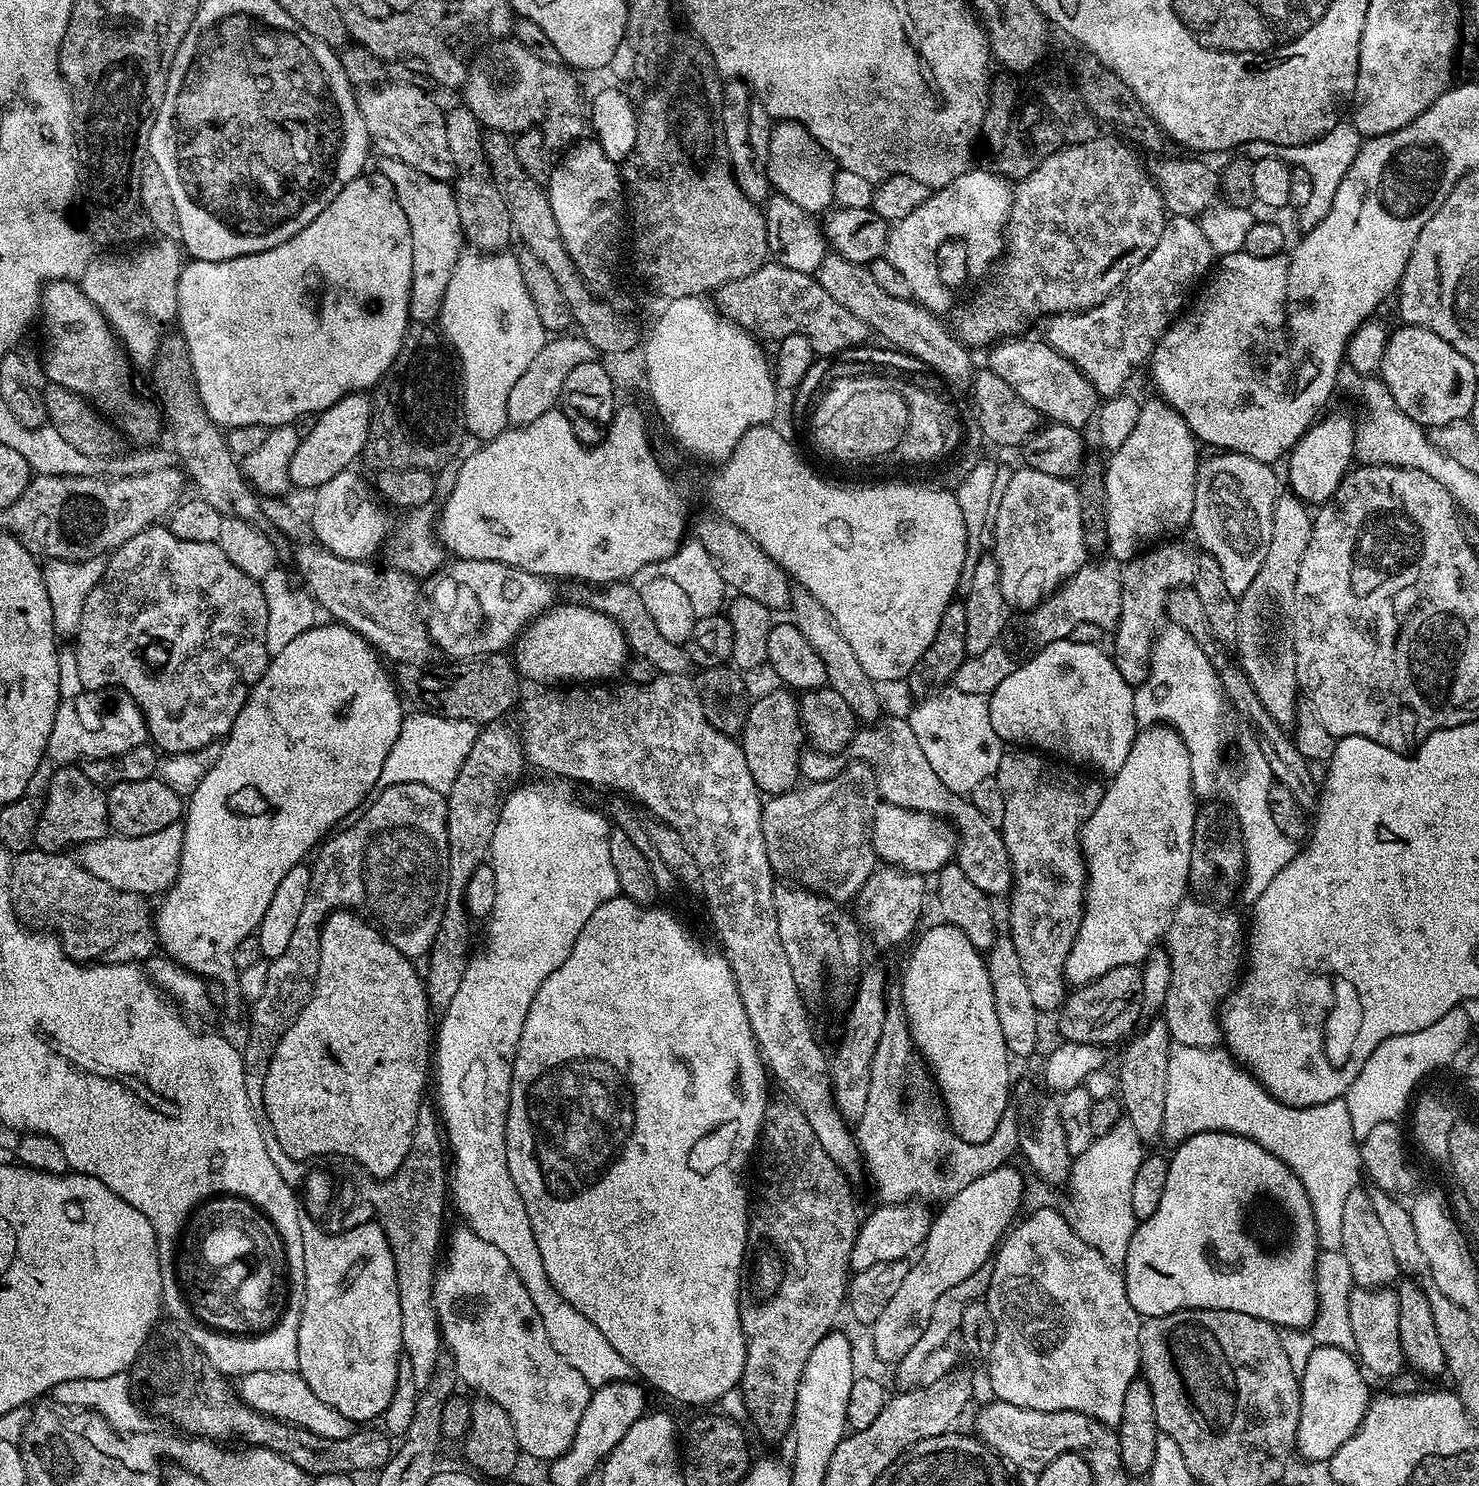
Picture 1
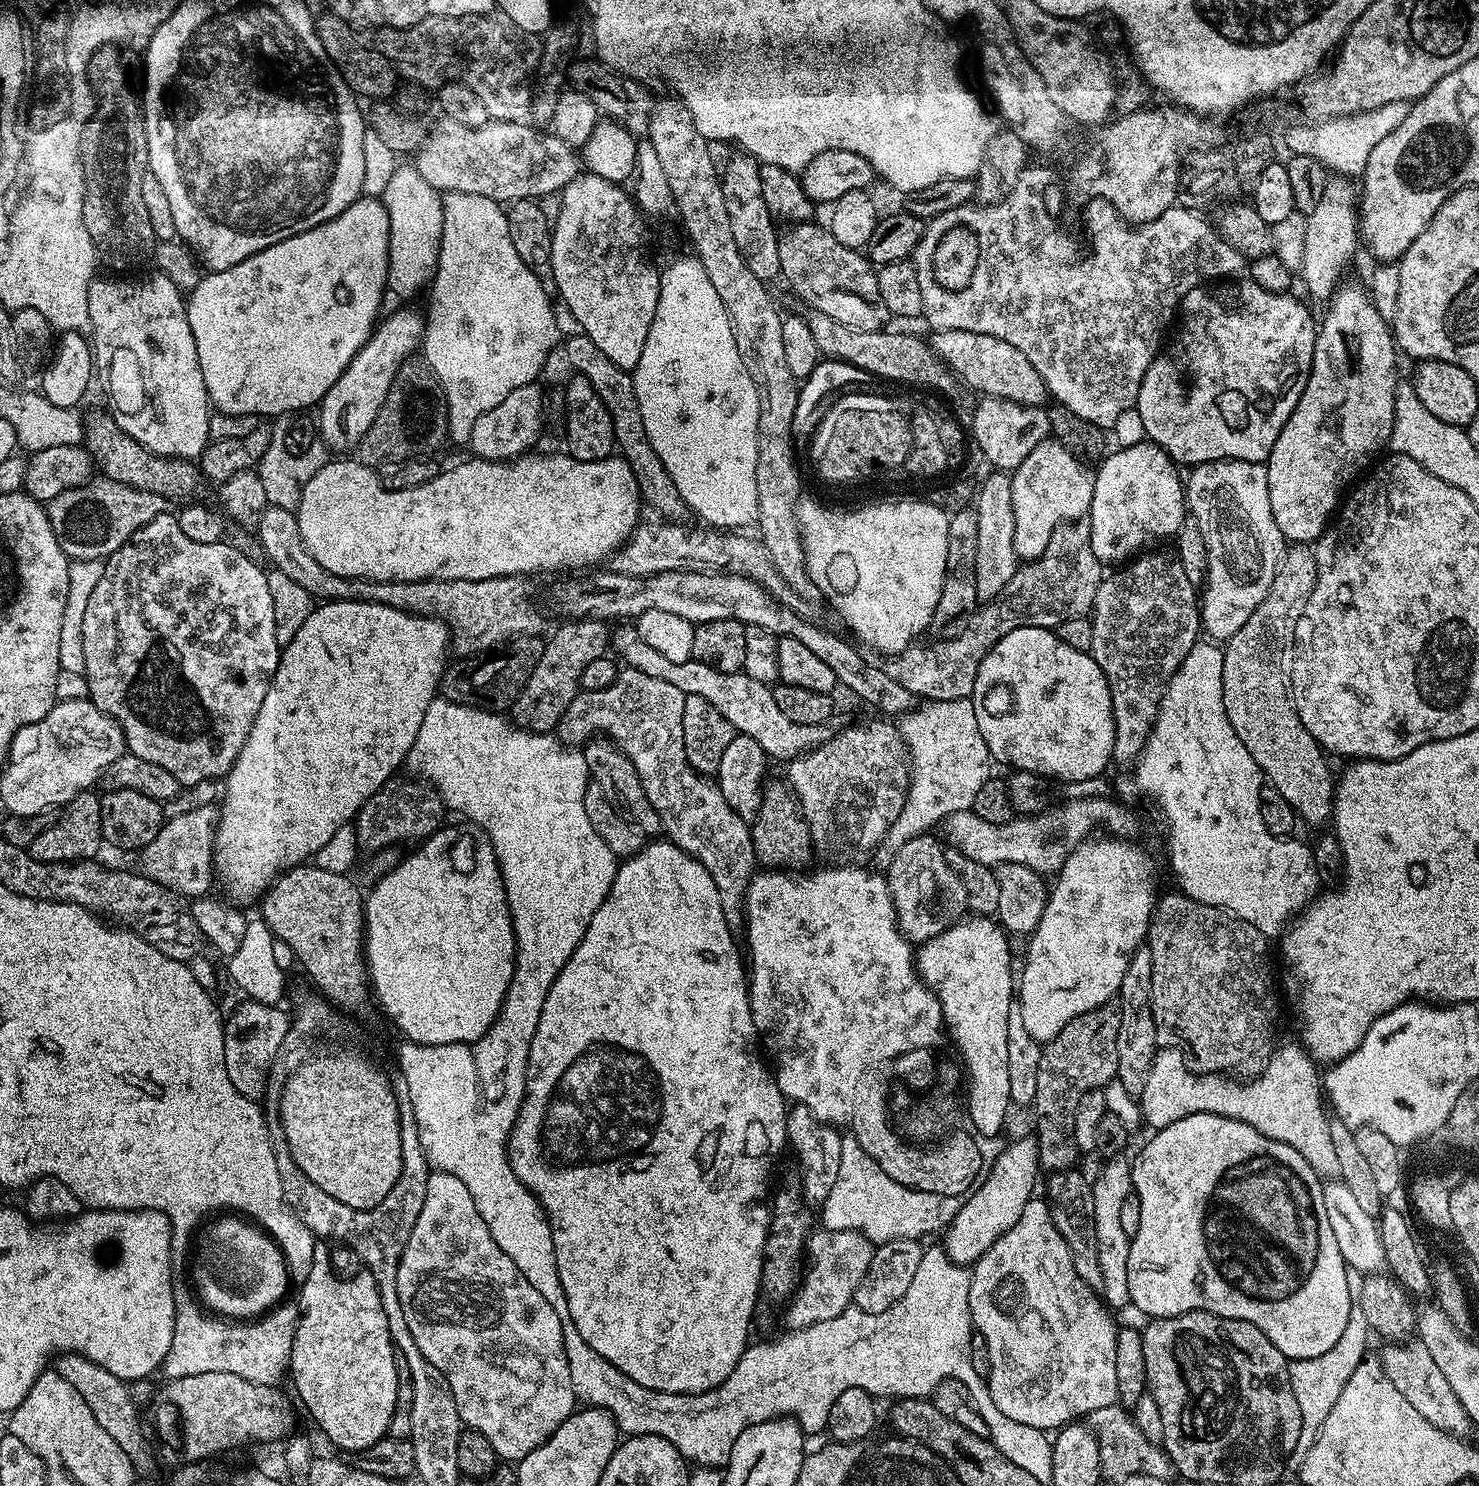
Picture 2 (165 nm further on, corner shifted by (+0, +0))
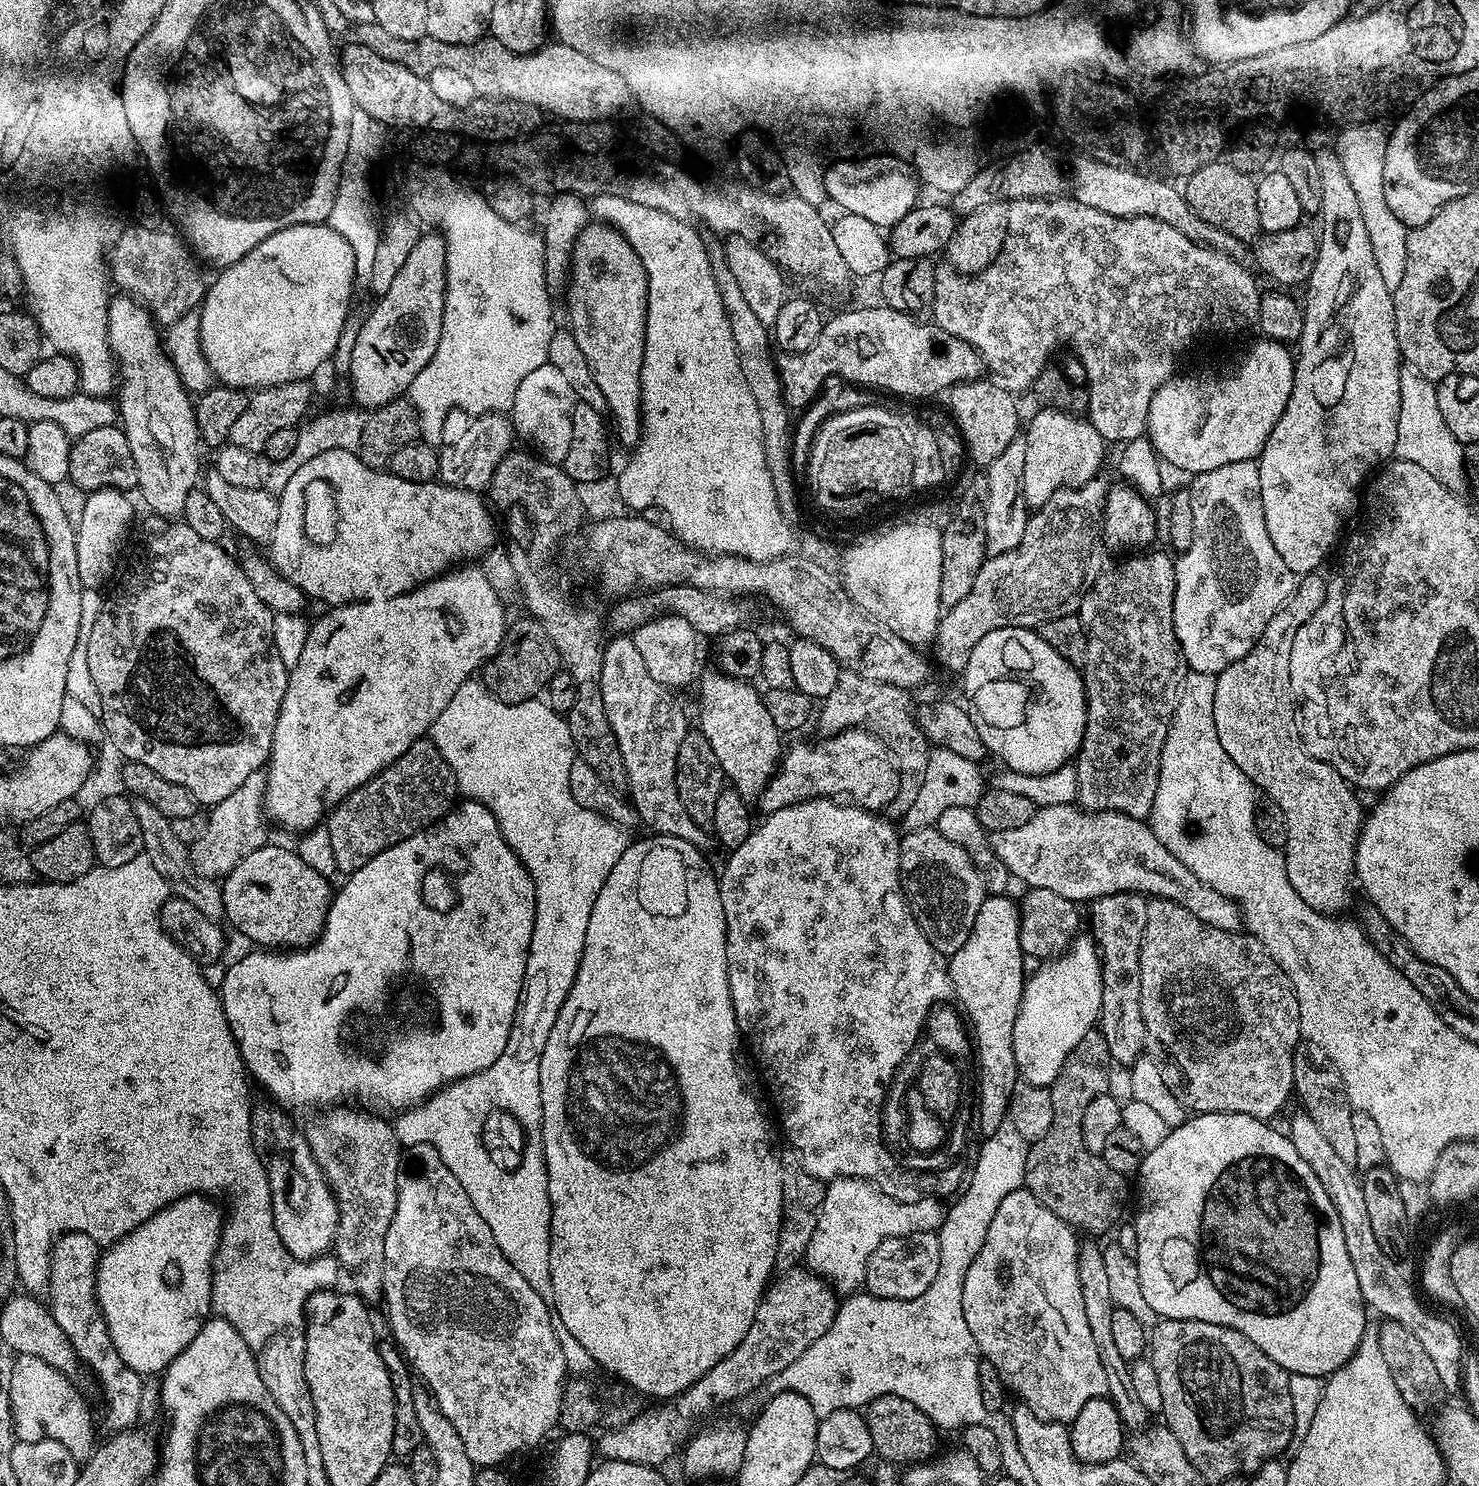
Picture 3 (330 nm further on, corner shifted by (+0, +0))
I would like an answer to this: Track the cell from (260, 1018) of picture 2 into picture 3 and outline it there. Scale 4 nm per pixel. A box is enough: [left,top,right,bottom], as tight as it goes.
[252,1102,340,1260]

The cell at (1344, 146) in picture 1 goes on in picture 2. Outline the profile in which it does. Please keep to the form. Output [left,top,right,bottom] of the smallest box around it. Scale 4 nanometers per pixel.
[1300,176,1360,302]

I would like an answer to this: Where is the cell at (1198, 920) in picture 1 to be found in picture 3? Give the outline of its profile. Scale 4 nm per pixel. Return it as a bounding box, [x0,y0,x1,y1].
[1140,899,1301,1122]

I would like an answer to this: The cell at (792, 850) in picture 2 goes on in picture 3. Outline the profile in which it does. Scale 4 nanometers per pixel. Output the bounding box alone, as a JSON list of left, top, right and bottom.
[698,670,782,797]

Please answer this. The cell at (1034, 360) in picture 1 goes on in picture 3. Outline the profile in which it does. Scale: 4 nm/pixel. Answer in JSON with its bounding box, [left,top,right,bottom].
[776,306,986,410]

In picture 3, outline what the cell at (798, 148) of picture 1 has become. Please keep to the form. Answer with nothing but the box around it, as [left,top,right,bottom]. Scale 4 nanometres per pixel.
[824,154,922,230]

